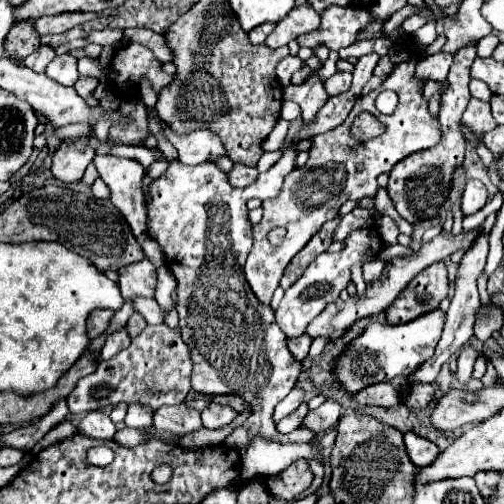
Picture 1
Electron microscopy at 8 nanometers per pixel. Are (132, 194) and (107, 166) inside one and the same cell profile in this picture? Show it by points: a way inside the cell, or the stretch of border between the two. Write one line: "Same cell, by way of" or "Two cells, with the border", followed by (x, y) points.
Same cell, by way of (120, 181)

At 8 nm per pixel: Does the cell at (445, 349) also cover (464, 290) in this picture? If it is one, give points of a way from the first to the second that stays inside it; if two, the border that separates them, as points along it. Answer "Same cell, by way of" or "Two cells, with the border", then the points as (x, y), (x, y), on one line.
Same cell, by way of (451, 320)

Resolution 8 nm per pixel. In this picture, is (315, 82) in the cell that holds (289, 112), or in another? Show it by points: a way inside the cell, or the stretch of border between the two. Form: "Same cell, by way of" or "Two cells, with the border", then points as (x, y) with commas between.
Two cells, with the border (284, 100), (291, 100), (297, 103), (297, 105), (301, 108), (302, 117)

